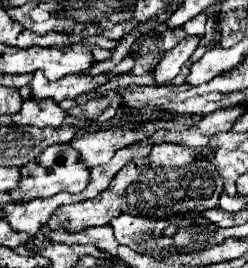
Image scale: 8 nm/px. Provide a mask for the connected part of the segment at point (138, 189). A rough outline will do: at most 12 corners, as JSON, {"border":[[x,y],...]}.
{"border":[[155,144],[97,198],[59,206],[51,230],[121,214],[173,218],[219,206],[209,146]]}

